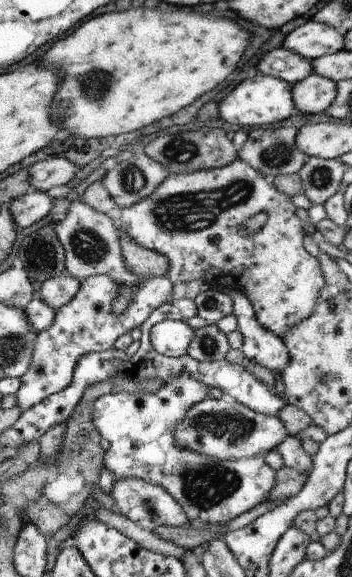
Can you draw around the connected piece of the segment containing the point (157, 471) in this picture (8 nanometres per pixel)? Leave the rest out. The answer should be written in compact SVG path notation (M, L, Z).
M181 373L153 394L137 393L130 389L127 392L111 393L98 398L92 406L92 419L103 439L110 442L110 448L104 454L104 466L114 476L115 481L123 479L141 479L152 485L162 486L191 519L199 517L203 522L211 524L225 523L237 518L243 512L255 508L257 504L267 501L274 489L275 473L261 456L239 459L236 461L220 461L206 457L195 451L182 449L174 440L175 425L185 416L194 404L207 398L210 388Z

